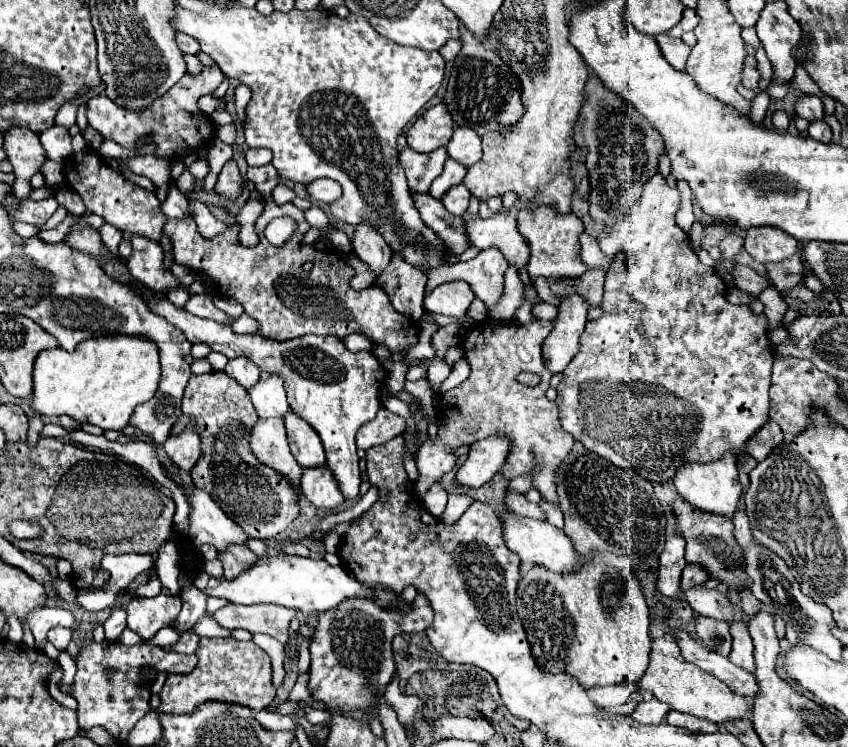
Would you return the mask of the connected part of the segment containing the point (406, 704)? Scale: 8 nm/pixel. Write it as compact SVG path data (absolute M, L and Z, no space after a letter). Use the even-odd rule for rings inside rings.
M398 677L392 679L384 697L388 697L388 705L392 705L392 709L396 709L396 715L400 717L402 725L408 725L408 721L414 721L416 717L424 717L426 703L416 695L404 695L398 689Z

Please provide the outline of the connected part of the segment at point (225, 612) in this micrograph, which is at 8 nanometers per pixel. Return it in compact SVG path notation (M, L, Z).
M228 603L224 609L216 611L212 617L226 629L246 629L250 633L266 633L280 643L288 641L288 627L294 609L280 605L234 605Z

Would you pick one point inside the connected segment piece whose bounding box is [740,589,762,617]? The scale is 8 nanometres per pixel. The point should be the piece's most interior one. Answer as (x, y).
(751, 605)

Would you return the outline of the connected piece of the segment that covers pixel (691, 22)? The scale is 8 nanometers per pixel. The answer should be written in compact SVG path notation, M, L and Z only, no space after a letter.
M684 9L684 17L682 17L682 21L676 27L672 27L670 37L682 37L682 33L694 31L698 21L700 21L700 17L698 17L698 13L694 9Z

